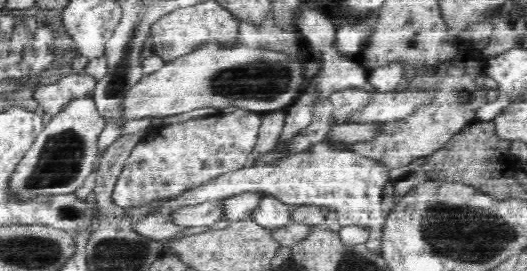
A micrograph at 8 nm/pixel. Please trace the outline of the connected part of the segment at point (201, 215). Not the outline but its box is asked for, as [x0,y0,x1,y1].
[167,201,222,228]

